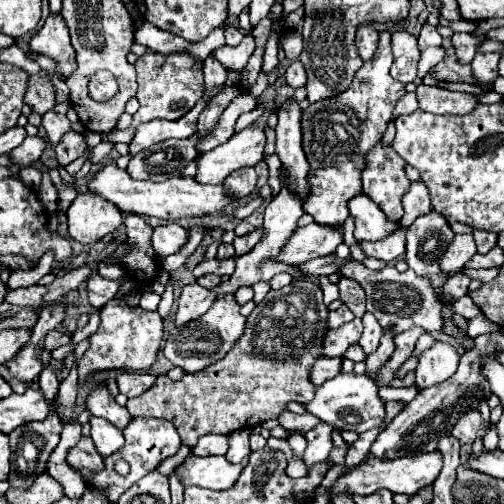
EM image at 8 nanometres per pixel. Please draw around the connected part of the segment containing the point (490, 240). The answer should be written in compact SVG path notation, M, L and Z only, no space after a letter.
M472 230L472 236L476 240L476 246L478 246L478 252L480 254L486 254L490 248L496 246L496 240L498 240L498 234L494 232L486 232L486 230Z

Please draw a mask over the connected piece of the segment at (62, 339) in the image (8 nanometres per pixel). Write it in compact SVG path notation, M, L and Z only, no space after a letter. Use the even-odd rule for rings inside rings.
M52 330L48 336L46 336L46 350L54 350L54 348L58 348L58 346L64 346L64 344L68 344L70 342L70 336L68 334L62 334L62 332L58 332L58 330Z

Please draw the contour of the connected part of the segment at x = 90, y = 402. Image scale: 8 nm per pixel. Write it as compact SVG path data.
M104 384L96 386L90 390L90 394L86 396L86 410L94 416L102 416L108 422L112 422L118 430L122 430L128 422L130 422L130 412L120 406L108 392L108 388Z

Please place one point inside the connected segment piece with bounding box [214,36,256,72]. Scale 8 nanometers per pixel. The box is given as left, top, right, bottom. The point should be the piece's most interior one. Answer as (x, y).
(235, 58)

